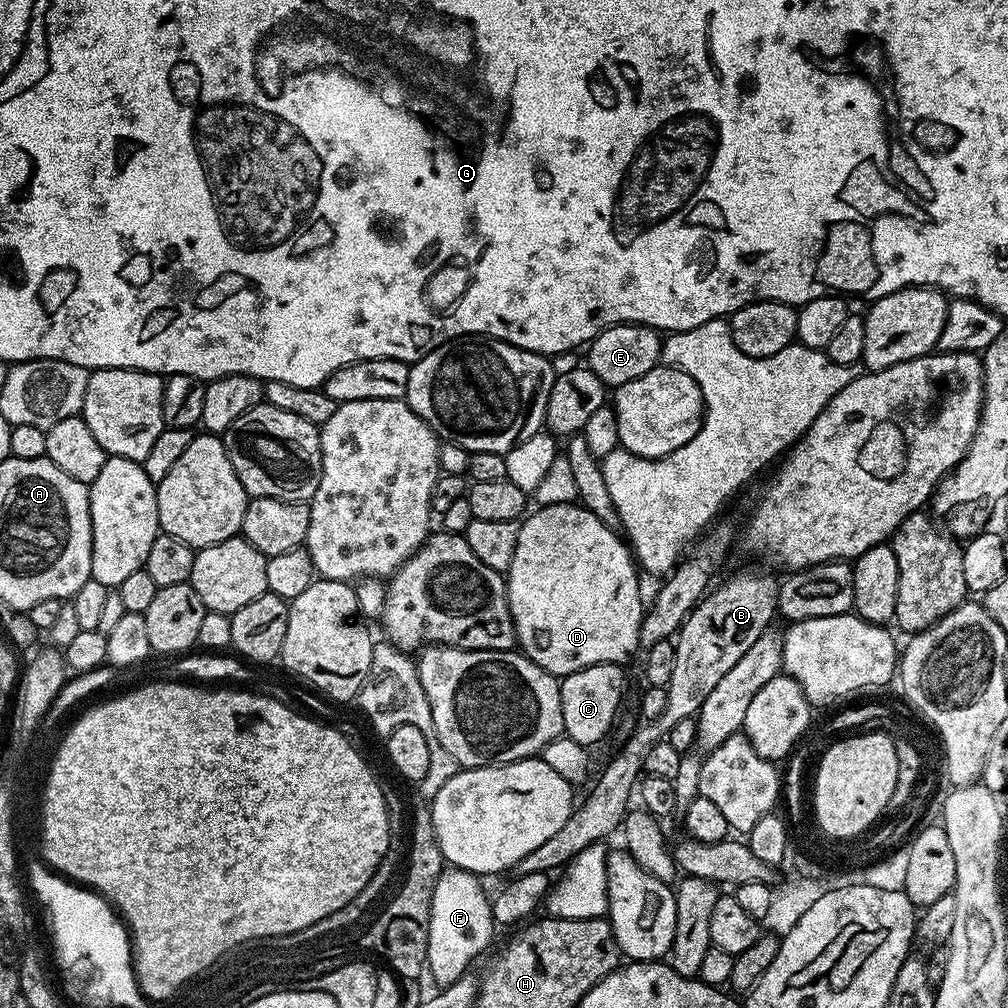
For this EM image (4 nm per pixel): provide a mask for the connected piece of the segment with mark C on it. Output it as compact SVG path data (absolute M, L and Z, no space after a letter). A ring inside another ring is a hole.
M619 664L586 666L560 680L562 718L566 736L585 746L596 744L612 726L624 696L624 671Z

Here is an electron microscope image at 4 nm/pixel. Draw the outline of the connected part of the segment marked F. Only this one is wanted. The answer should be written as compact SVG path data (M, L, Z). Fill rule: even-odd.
M445 867L440 876L438 886L434 890L432 909L430 910L430 930L428 931L428 966L427 975L433 976L440 986L458 982L469 971L471 964L483 954L489 946L496 930L493 918L491 899L485 894L480 885L481 877L474 872L467 872L465 868Z

